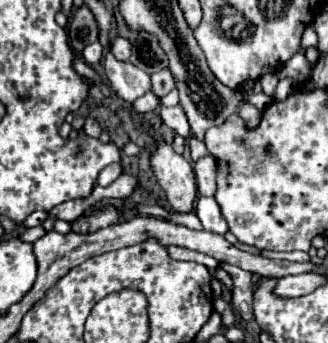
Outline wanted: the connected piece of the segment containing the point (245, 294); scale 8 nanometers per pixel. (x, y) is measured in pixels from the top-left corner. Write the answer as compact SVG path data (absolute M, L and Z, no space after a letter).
M222 263L222 269L230 273L232 281L234 281L234 291L232 291L232 307L236 313L240 313L240 317L244 321L250 321L254 315L252 315L252 285L250 285L250 273L248 271L242 271L240 267L234 267L234 265L224 265Z

